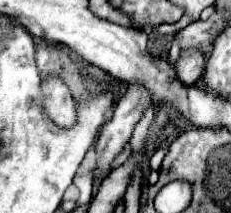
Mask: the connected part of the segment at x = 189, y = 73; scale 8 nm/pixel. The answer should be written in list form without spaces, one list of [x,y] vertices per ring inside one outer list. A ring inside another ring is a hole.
[[[201,50],[189,52],[187,56],[179,58],[173,64],[179,80],[183,80],[185,84],[195,84],[201,78],[201,74],[203,74],[203,60],[205,60],[205,56],[203,56]]]

